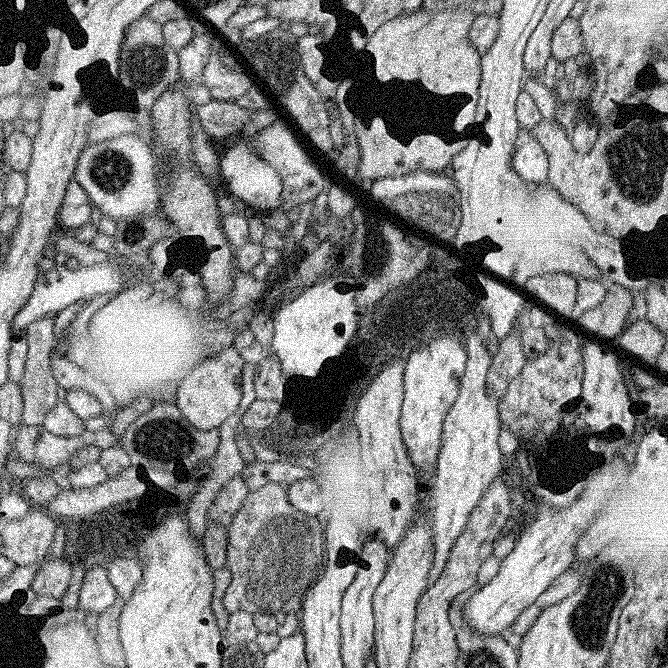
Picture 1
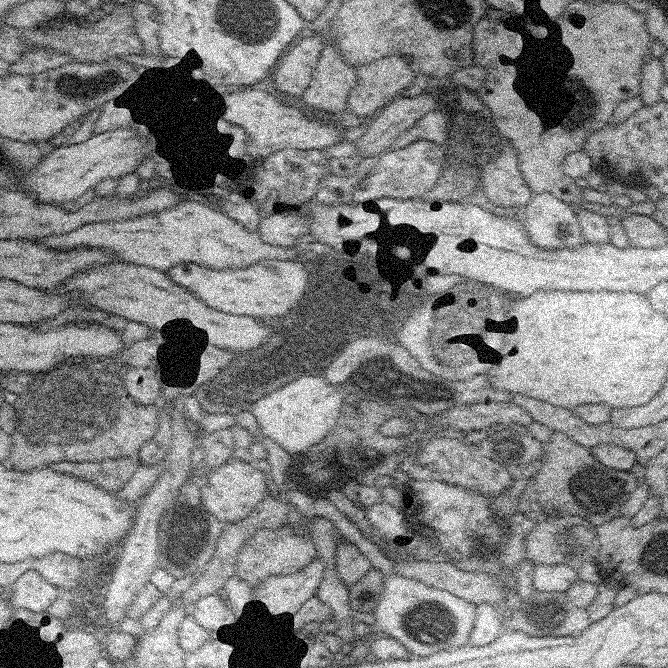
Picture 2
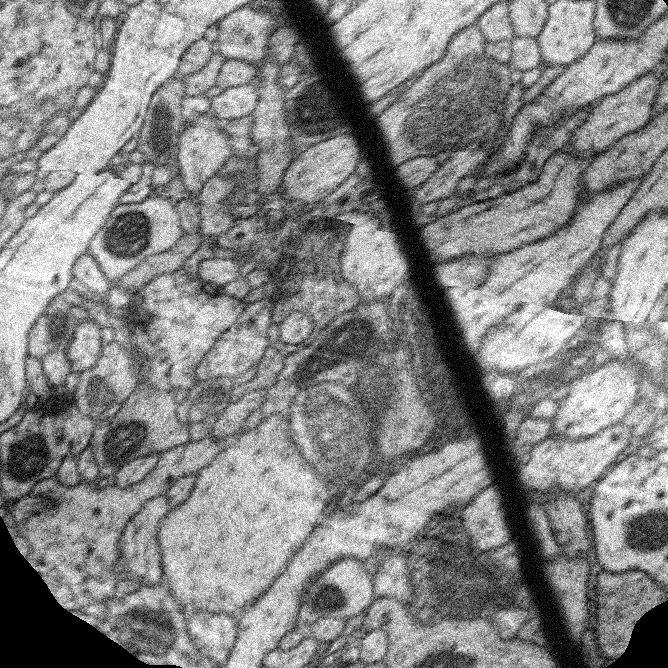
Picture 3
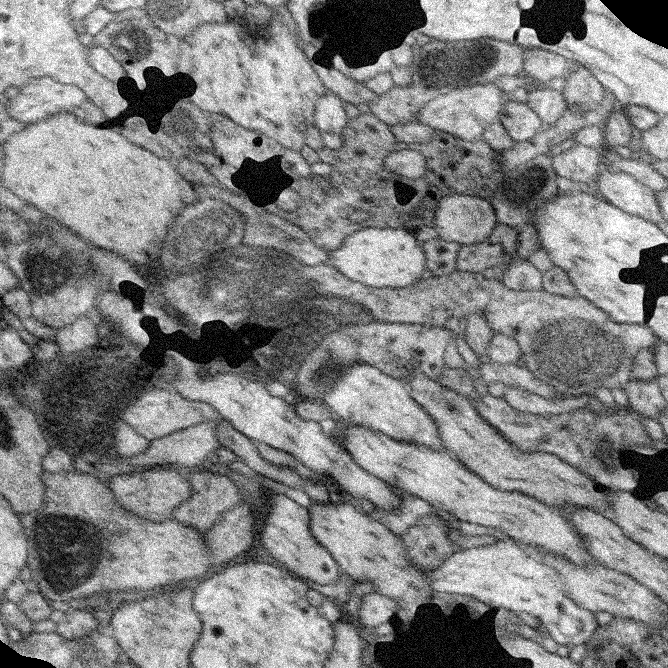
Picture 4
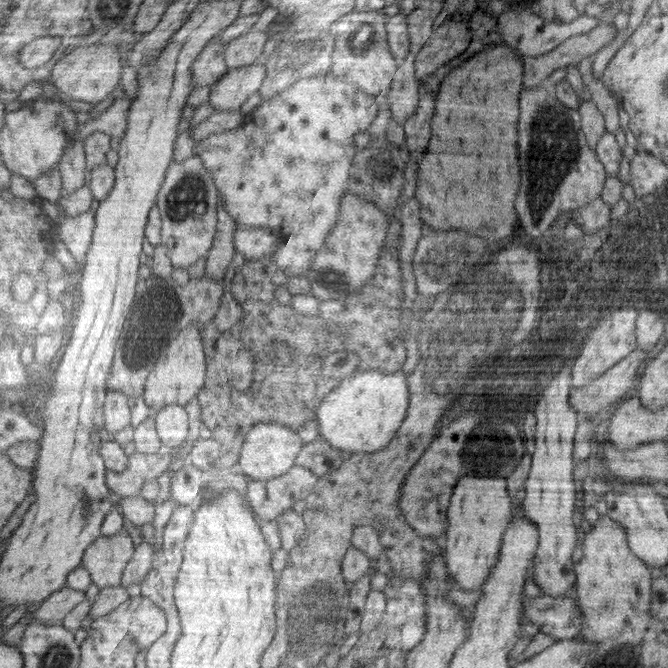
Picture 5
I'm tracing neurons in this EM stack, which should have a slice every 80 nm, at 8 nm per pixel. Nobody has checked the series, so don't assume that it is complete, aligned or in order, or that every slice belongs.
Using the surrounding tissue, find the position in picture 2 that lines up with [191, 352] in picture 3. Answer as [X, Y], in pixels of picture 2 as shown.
[485, 492]

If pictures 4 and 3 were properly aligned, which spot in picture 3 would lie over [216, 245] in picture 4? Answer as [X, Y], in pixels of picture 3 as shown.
[339, 410]

